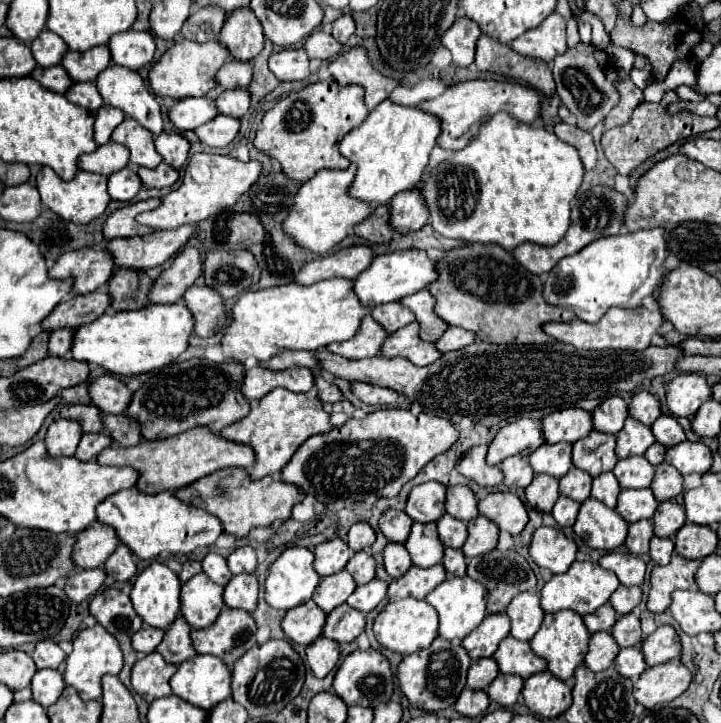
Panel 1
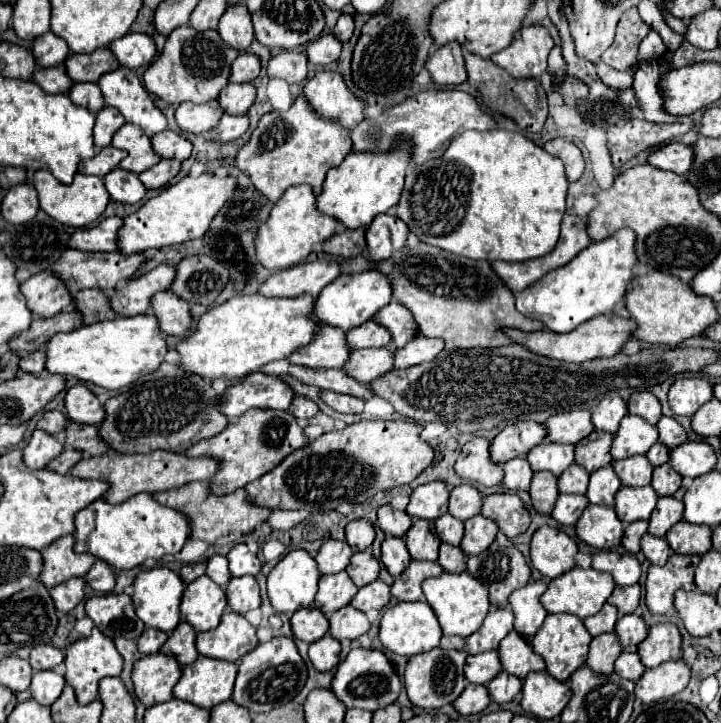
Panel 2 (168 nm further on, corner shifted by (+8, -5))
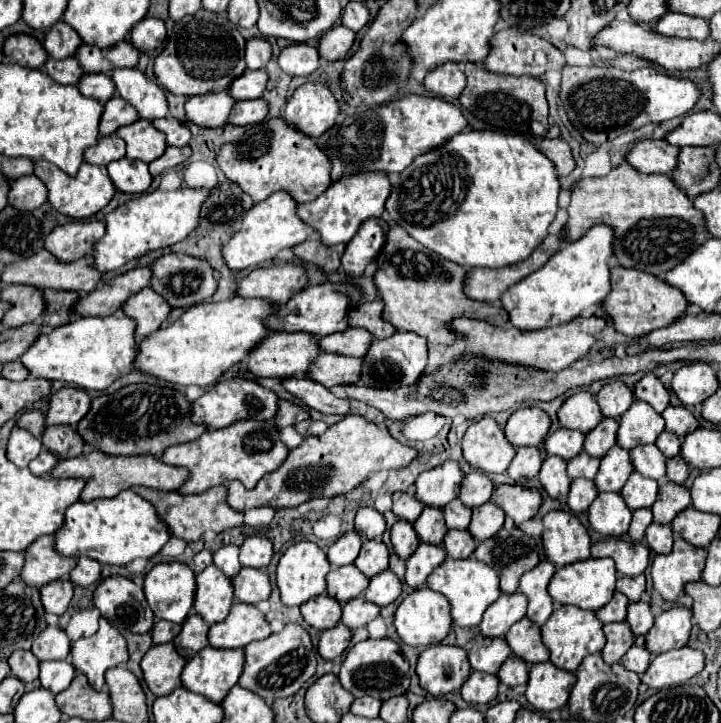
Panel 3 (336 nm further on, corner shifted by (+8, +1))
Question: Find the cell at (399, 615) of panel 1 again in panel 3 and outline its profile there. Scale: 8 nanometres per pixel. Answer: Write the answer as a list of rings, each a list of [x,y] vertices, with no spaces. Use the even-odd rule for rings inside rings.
[[[427,587],[407,595],[395,611],[395,629],[403,643],[429,647],[441,643],[451,631],[449,603]]]

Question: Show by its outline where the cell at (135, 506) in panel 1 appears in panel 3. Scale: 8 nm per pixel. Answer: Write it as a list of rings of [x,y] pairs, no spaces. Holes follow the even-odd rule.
[[[127,489],[111,499],[73,503],[65,513],[65,525],[55,533],[55,549],[67,557],[97,559],[101,565],[127,565],[137,557],[153,557],[169,539],[171,531],[155,513],[155,505]]]

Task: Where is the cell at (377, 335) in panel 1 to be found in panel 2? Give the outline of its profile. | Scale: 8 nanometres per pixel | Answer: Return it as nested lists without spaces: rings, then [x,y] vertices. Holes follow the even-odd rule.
[[[321,327],[313,341],[293,351],[287,361],[309,369],[341,369],[343,359],[351,353],[347,351],[347,343],[343,343],[343,335],[345,331],[335,331],[335,327]]]

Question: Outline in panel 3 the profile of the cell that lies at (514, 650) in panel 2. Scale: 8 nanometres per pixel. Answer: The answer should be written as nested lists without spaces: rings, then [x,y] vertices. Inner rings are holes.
[[[525,617],[511,625],[511,629],[505,635],[505,641],[509,643],[511,651],[529,665],[549,661],[549,651],[541,641],[539,627]]]

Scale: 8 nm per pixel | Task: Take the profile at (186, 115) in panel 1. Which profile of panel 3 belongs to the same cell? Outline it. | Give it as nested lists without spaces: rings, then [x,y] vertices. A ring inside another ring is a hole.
[[[227,91],[195,95],[185,103],[187,121],[199,127],[221,127],[227,123],[227,117],[235,105],[235,99]]]

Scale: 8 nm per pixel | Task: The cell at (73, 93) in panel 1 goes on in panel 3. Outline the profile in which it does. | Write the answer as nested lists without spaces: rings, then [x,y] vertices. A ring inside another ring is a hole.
[[[95,73],[95,75],[83,75],[77,89],[91,99],[97,99],[101,105],[113,97],[115,93],[115,85],[111,81],[109,75],[105,73]]]

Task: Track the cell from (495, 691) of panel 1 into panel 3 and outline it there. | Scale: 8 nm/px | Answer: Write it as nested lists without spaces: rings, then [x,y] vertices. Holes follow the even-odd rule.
[[[515,655],[507,657],[507,661],[501,665],[497,677],[501,683],[505,683],[507,687],[517,687],[517,685],[523,685],[527,683],[527,663]]]

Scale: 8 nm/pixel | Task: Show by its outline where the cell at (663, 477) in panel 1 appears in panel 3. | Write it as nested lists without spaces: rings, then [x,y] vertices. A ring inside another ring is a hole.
[[[671,457],[667,459],[667,479],[673,483],[683,483],[689,475],[689,467],[685,465],[685,461],[681,457]]]

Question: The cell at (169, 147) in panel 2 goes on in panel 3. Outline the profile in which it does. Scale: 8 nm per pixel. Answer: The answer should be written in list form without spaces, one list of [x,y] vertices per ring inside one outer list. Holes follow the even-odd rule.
[[[163,117],[163,119],[155,119],[153,125],[155,125],[155,129],[159,129],[161,133],[165,133],[167,145],[171,145],[171,147],[185,147],[185,145],[189,145],[191,131],[189,131],[183,123],[179,123],[177,119],[173,119],[173,117]]]

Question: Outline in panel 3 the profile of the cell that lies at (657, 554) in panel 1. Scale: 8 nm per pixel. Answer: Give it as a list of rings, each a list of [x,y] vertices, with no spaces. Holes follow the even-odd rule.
[[[651,523],[645,531],[645,541],[649,545],[649,549],[653,553],[671,553],[671,547],[673,547],[673,531],[671,531],[671,525],[657,525],[657,523]]]

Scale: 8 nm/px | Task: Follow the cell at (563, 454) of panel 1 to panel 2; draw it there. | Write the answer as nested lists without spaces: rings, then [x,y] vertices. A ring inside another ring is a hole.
[[[543,441],[541,445],[533,447],[527,455],[527,461],[531,463],[533,471],[551,471],[555,477],[559,477],[571,463],[573,463],[573,445],[565,443],[553,443],[553,441]]]

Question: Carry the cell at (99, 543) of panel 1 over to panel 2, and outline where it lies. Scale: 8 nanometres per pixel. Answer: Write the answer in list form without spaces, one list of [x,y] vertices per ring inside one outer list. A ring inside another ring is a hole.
[[[71,535],[57,539],[55,543],[47,545],[47,549],[41,551],[43,557],[43,567],[39,573],[39,581],[51,589],[71,577],[83,577],[87,569],[95,563],[91,555],[75,555],[71,547],[75,545],[75,539]]]

